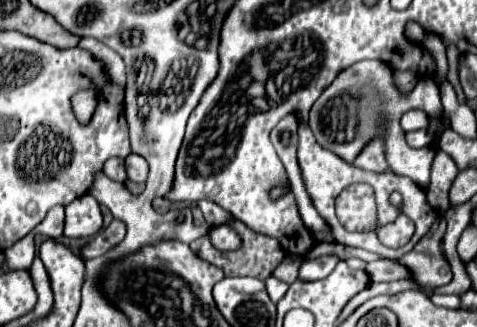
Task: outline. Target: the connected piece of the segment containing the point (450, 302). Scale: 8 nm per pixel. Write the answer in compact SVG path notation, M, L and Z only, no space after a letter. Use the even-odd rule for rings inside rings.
M432 295L430 299L434 305L446 307L446 309L458 309L458 305L460 305L458 295Z

